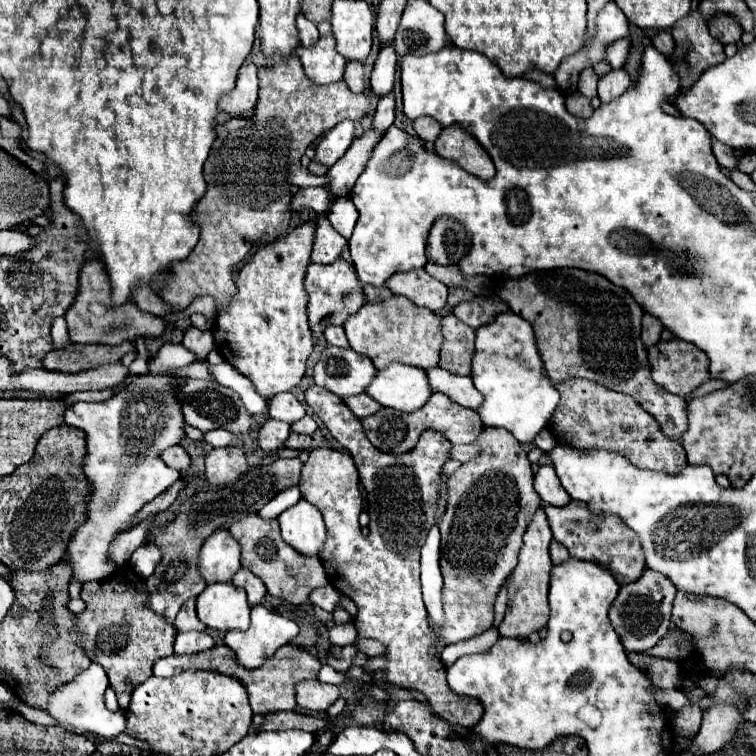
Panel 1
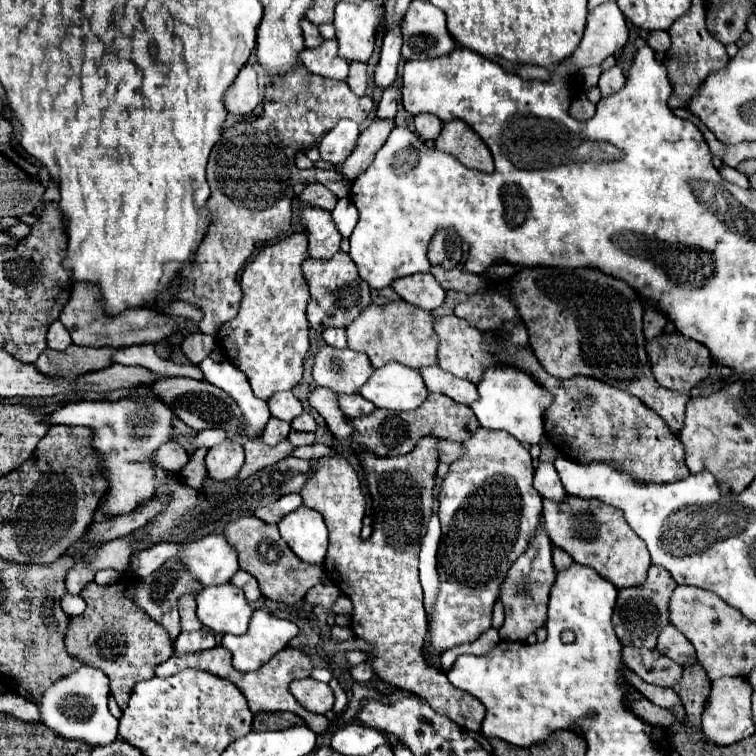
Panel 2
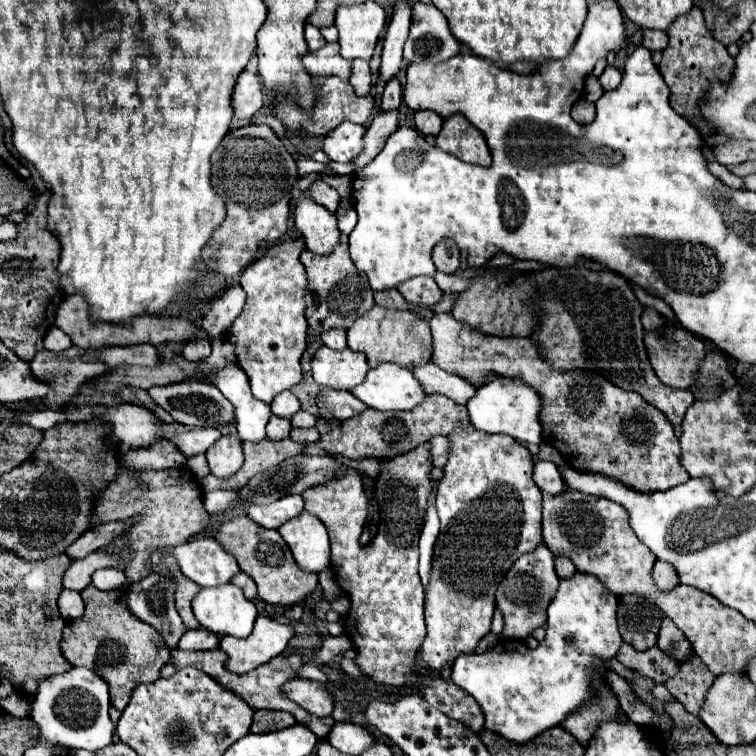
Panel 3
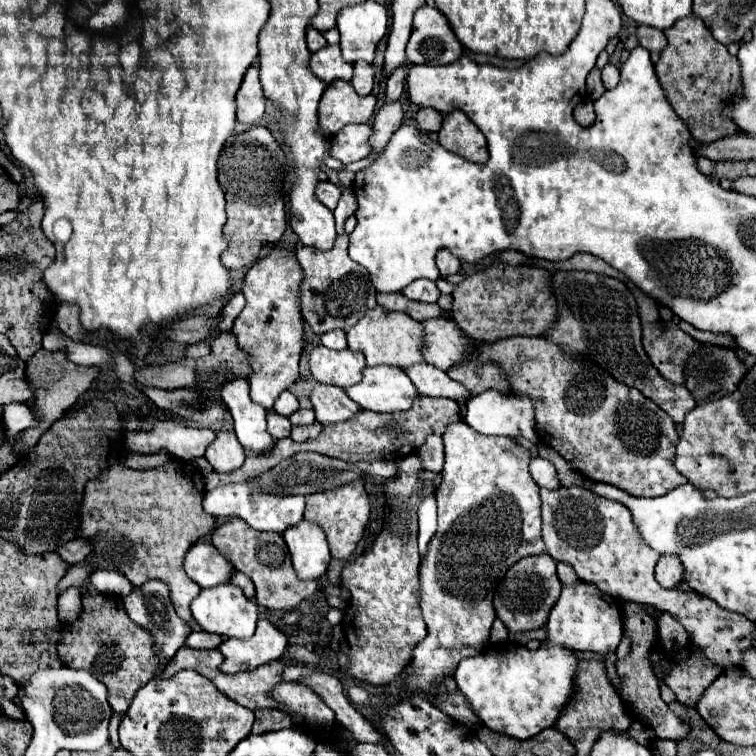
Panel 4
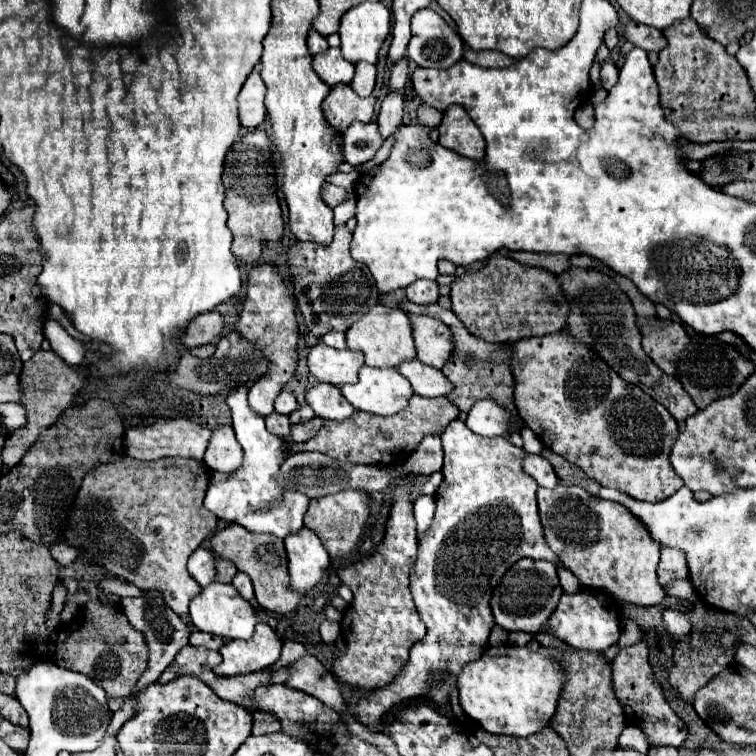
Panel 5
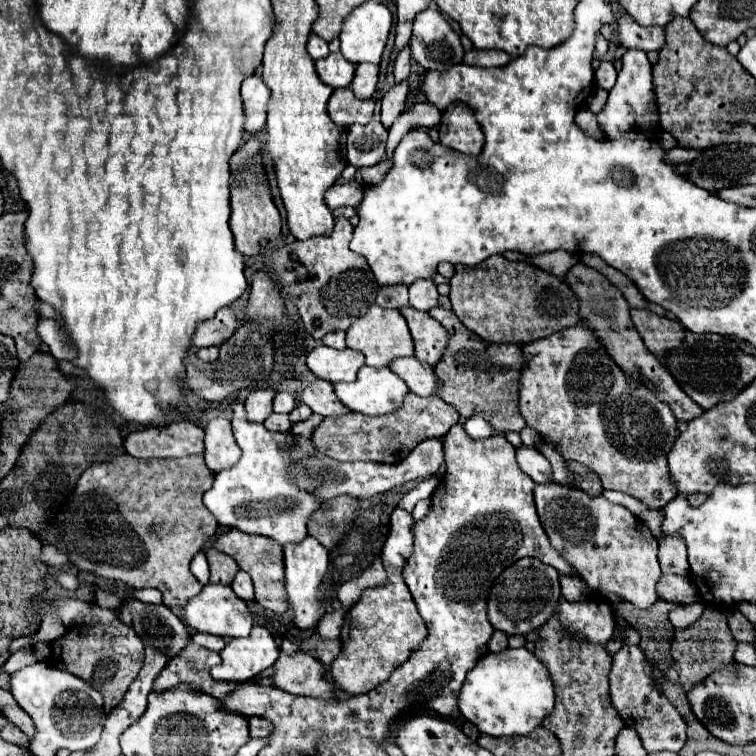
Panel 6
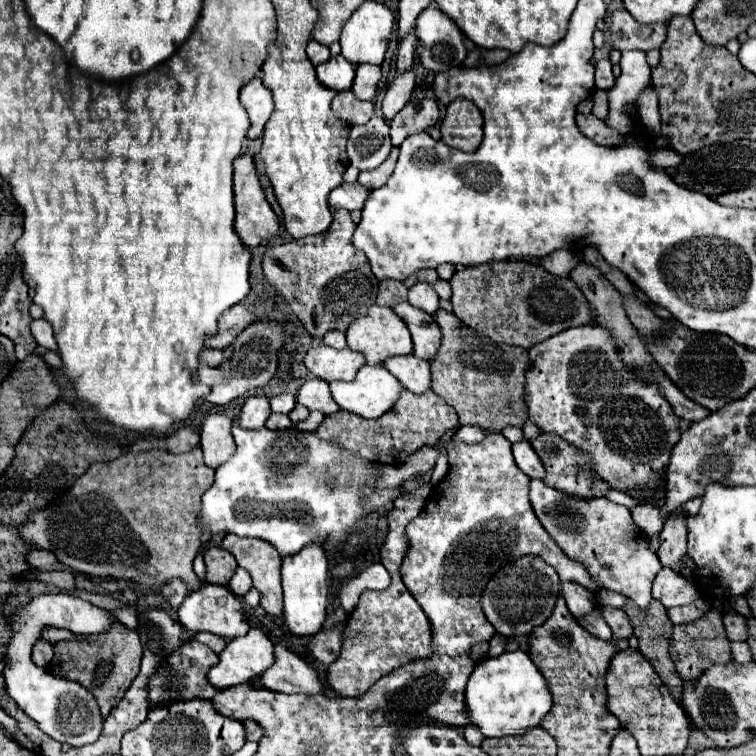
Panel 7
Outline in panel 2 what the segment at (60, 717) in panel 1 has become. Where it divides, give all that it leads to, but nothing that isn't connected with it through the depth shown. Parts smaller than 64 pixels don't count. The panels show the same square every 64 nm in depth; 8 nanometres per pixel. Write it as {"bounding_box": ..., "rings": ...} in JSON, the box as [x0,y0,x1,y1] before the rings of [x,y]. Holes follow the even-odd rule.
{"bounding_box":[38,666,118,746],"rings":[[[80,666],[44,690],[38,710],[42,724],[64,740],[80,740],[88,746],[106,746],[118,738],[118,720],[108,712],[108,678],[102,670]]]}

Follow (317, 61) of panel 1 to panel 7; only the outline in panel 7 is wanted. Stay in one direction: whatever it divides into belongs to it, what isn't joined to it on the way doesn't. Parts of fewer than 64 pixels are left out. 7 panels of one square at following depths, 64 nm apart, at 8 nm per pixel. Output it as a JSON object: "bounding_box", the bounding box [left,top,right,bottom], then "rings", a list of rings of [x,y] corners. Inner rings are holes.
{"bounding_box":[316,54,356,92],"rings":[[[342,54],[332,56],[328,62],[316,66],[320,84],[324,84],[336,92],[350,90],[350,86],[354,82],[354,70],[356,70],[356,66],[352,66]]]}

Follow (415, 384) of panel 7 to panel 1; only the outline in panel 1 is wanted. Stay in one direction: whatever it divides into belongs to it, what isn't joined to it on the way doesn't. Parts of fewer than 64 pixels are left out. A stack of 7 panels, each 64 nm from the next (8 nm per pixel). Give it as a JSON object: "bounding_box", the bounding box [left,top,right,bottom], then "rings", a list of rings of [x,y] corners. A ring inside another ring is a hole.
{"bounding_box":[426,366,482,410],"rings":[[[440,366],[428,368],[426,376],[430,380],[430,386],[434,392],[442,392],[448,394],[448,398],[452,398],[454,402],[476,410],[482,402],[482,394],[474,388],[474,382],[470,376],[456,376]]]}

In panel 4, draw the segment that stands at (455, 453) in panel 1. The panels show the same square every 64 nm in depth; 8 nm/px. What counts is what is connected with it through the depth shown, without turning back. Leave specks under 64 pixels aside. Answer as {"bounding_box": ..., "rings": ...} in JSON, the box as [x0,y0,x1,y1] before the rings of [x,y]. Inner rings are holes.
{"bounding_box":[418,436,444,472],"rings":[[[428,436],[426,442],[418,448],[418,458],[422,462],[422,470],[430,472],[442,472],[444,464],[444,446],[442,446],[442,436]]]}

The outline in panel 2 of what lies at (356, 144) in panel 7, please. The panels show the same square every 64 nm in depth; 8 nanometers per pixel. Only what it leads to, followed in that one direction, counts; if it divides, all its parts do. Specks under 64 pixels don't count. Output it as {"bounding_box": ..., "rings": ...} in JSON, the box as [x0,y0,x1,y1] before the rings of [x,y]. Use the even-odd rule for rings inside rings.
{"bounding_box":[318,120,360,164],"rings":[[[342,120],[332,128],[328,134],[324,134],[322,142],[318,144],[320,156],[326,162],[340,164],[344,162],[352,150],[356,148],[356,140],[360,136],[360,126],[352,120]]]}

